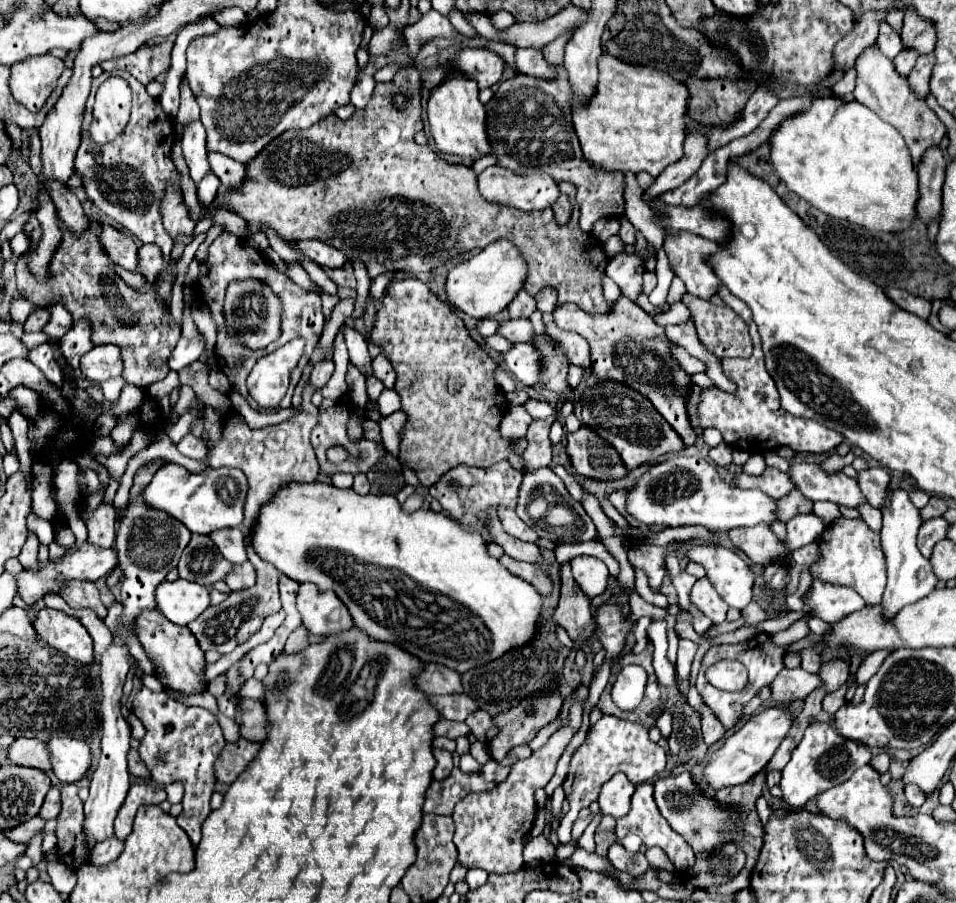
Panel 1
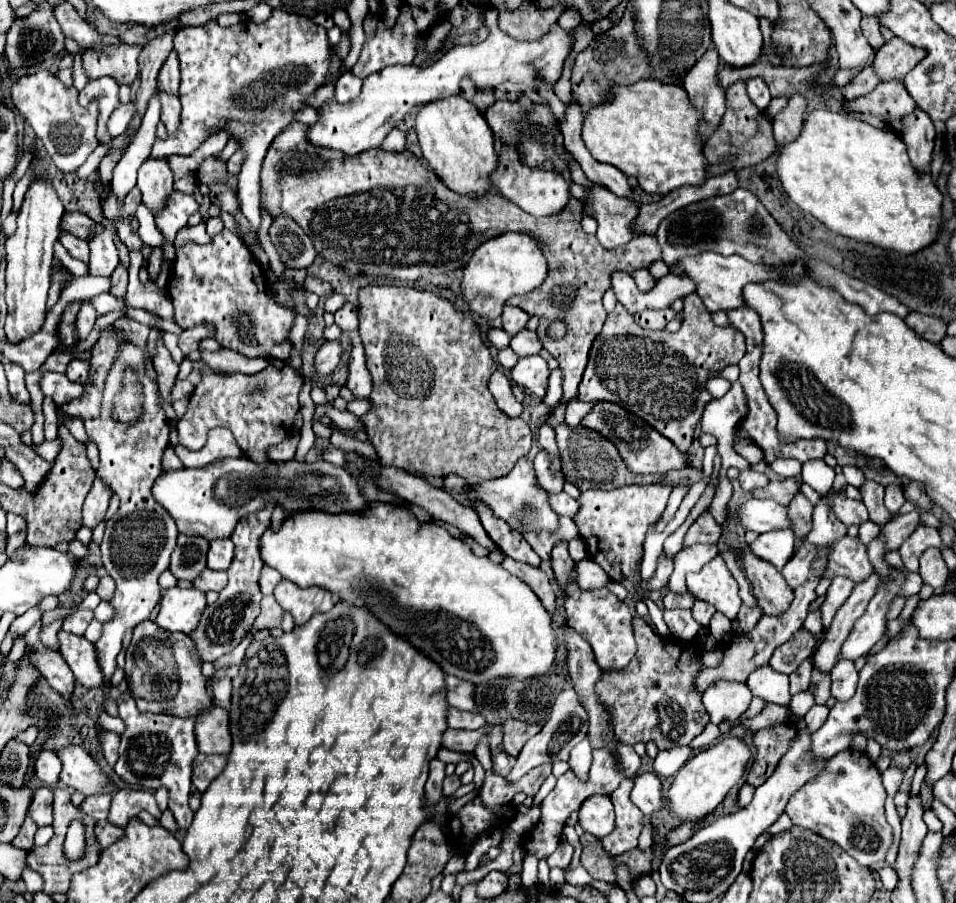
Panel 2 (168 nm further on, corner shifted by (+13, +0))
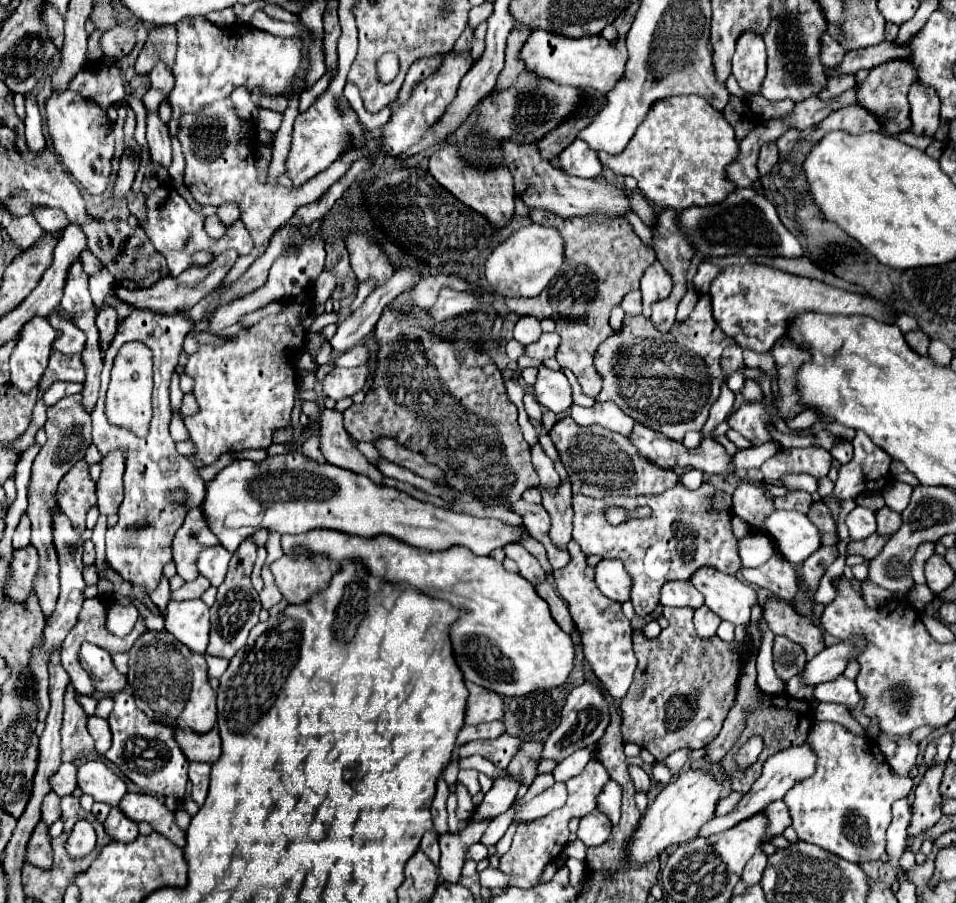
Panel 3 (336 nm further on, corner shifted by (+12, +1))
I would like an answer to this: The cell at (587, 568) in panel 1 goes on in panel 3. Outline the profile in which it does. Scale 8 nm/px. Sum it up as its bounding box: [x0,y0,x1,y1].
[595,559,631,603]

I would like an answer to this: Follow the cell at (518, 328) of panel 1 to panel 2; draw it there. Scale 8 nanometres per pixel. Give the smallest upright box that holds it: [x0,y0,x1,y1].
[510,330,542,356]

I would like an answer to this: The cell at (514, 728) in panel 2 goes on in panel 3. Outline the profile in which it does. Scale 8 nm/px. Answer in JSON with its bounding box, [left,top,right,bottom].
[507,743,543,787]

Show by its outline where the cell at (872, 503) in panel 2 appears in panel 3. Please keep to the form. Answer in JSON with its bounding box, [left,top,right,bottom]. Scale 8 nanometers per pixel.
[875,507,903,535]

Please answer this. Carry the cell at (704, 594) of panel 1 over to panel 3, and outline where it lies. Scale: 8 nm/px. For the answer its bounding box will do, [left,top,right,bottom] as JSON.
[695,605,721,639]

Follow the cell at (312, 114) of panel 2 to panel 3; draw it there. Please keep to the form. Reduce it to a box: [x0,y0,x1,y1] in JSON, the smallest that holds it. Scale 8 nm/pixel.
[257,109,283,133]

